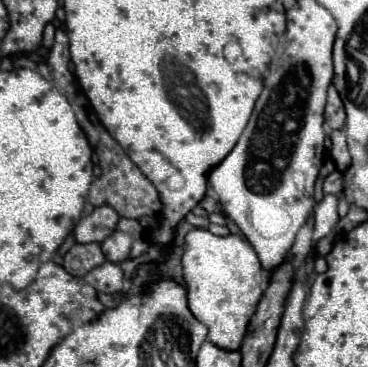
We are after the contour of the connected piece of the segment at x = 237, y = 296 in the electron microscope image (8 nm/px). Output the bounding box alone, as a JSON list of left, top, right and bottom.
[182,228,264,350]

